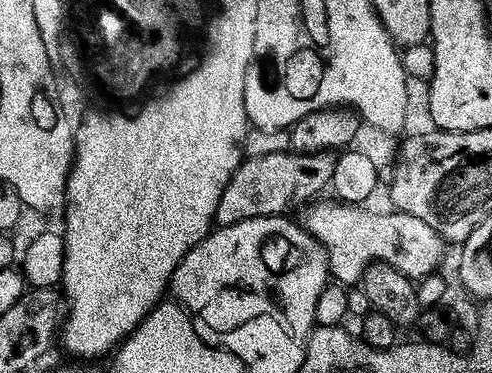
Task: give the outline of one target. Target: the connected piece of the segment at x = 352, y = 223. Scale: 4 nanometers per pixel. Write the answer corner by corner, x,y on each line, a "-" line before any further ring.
314,200
305,207
306,215
300,218
301,225
326,250
330,261
330,278
347,288
361,283
362,273
372,262
386,262
404,276
421,280
426,278
442,262
442,237
424,220
401,212
377,214
365,210
365,205
350,205
347,202

